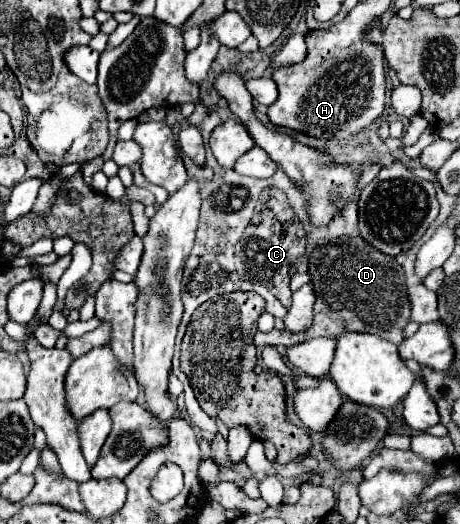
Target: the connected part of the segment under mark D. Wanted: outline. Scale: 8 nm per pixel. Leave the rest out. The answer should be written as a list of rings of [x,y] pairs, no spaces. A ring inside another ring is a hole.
[[[361,236],[337,238],[333,242],[323,242],[309,256],[309,274],[315,290],[315,316],[309,330],[291,334],[287,330],[257,332],[255,346],[295,346],[317,336],[337,338],[343,330],[353,332],[375,332],[385,340],[399,344],[403,340],[403,328],[411,316],[411,302],[407,292],[407,282],[401,264],[395,256],[383,254],[373,248]]]

